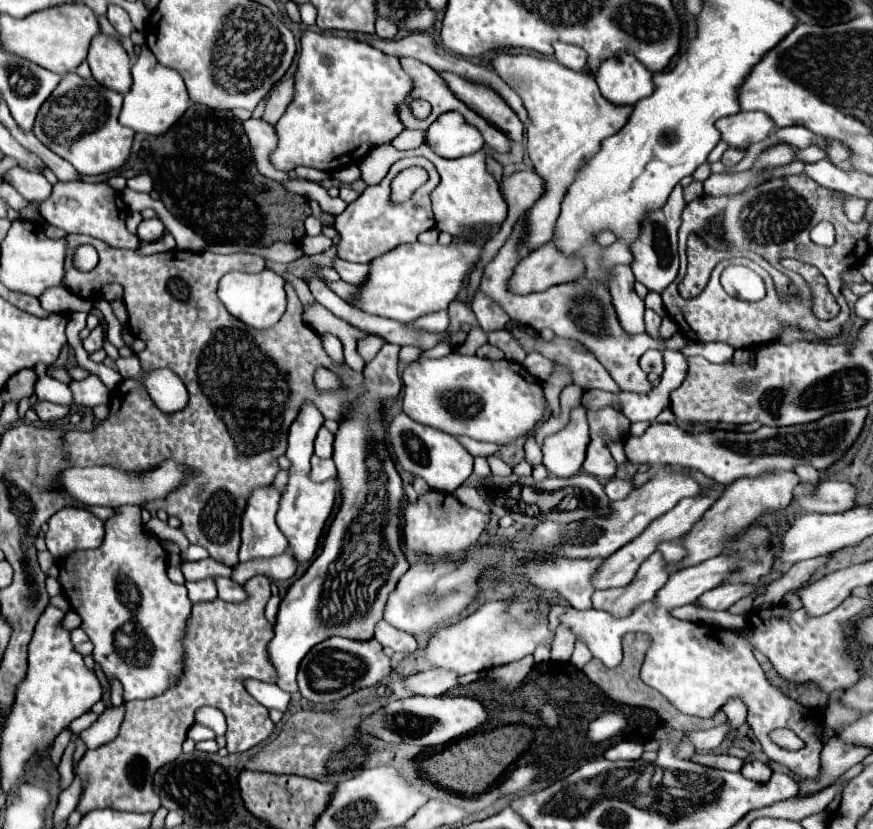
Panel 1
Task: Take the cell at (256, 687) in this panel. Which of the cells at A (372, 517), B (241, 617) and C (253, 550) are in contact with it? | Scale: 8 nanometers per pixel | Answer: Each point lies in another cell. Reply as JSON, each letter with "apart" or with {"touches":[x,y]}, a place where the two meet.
{"A":{"touches":[282,688]},"B":{"touches":[252,695]},"C":"apart"}

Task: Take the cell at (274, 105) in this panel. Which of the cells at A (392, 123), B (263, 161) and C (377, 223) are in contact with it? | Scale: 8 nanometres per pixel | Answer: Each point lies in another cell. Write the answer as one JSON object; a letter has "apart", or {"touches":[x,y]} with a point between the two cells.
{"A":{"touches":[290,103]},"B":{"touches":[267,120]},"C":"apart"}

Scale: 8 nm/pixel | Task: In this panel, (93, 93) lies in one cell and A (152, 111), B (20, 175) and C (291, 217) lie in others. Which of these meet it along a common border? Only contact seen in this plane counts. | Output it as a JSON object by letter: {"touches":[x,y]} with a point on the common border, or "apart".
{"A":{"touches":[120,122]},"B":"apart","C":{"touches":[130,153]}}

